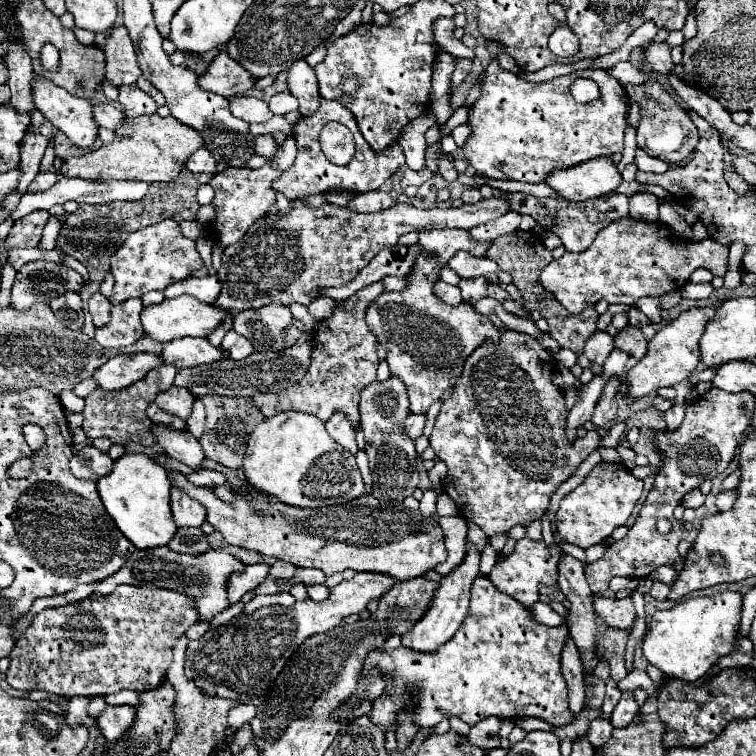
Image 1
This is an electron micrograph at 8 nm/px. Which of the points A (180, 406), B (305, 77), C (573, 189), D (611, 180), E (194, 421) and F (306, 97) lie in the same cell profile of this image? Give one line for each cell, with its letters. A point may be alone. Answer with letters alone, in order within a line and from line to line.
A
B F
C D
E

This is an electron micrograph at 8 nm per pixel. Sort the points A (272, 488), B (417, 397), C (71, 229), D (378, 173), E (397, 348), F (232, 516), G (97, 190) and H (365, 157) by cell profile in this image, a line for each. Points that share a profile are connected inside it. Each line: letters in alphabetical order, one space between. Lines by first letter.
A
B E
C
D H
F
G

